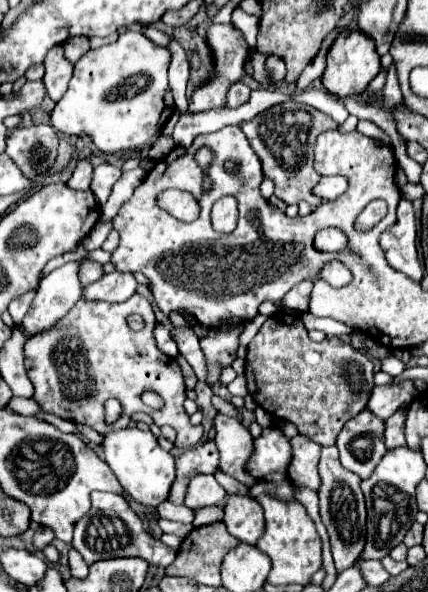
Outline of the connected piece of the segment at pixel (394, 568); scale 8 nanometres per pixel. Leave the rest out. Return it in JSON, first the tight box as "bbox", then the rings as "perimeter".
{"bbox":[382,555,408,575],"perimeter":[[[388,555],[382,559],[382,565],[386,567],[386,571],[388,571],[390,575],[398,575],[398,573],[402,573],[402,571],[408,567],[408,563],[406,563],[406,561],[396,563],[396,561],[394,561],[392,557],[388,557]]]}

